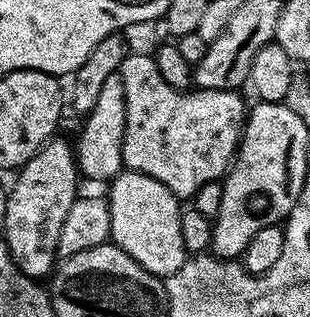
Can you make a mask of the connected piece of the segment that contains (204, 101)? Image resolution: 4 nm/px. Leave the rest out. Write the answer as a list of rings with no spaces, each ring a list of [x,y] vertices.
[[[129,52],[120,64],[120,78],[126,91],[126,127],[122,143],[123,168],[133,173],[158,179],[178,199],[191,199],[203,185],[220,181],[236,156],[241,133],[244,130],[246,104],[239,92],[230,89],[198,89],[181,91],[170,87],[158,75],[156,58],[151,52]]]

